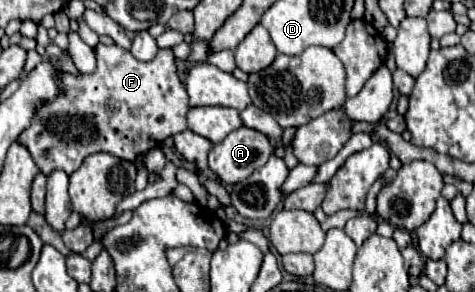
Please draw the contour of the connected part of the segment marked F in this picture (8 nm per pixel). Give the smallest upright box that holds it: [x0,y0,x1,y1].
[18,44,190,174]

